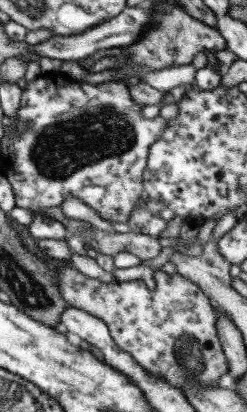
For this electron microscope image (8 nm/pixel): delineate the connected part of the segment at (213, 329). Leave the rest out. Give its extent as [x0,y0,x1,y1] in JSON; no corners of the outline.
[56,261,229,391]

